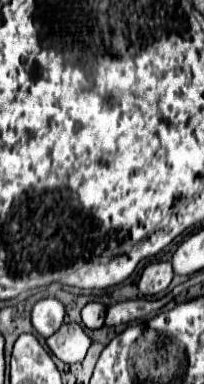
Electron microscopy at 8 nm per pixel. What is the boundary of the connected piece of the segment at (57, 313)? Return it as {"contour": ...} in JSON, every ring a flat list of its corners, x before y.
{"contour":[[43,298,31,310,31,324,43,336,49,338,59,330,65,318,65,306,57,298]]}

